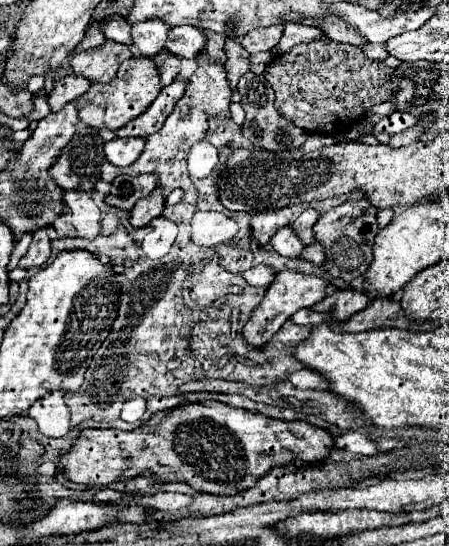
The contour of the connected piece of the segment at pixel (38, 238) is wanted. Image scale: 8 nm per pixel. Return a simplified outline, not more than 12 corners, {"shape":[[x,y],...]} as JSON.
{"shape":[[47,229],[33,233],[21,269],[41,267],[51,255]]}

